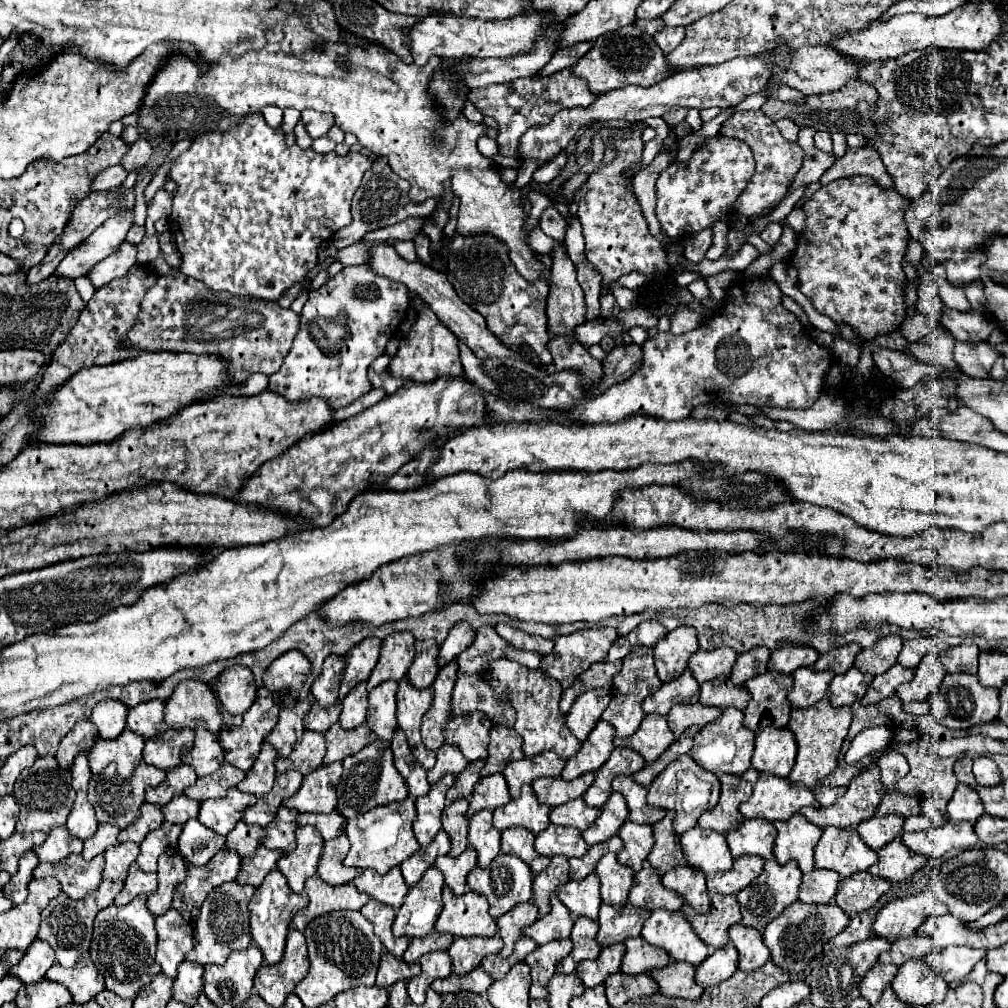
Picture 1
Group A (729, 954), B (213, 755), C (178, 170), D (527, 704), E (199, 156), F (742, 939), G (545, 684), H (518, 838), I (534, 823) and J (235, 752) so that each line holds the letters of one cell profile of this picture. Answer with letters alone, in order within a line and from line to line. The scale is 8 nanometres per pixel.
A
B
C E
D G
F
H
I
J

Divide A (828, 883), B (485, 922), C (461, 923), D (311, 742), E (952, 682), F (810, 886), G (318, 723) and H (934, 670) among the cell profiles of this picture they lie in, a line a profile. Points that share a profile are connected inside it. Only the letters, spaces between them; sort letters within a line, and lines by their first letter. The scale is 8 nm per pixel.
A F
B C
D
E
G
H

